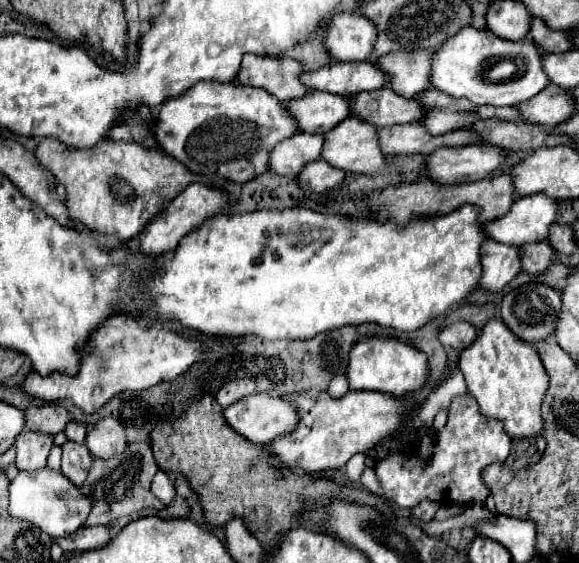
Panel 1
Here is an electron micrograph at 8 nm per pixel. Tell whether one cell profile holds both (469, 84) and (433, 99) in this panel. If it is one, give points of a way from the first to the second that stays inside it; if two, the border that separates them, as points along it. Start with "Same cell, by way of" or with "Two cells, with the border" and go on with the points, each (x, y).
Two cells, with the border (432, 87), (435, 87), (442, 93), (448, 94), (450, 97), (464, 98), (478, 105), (491, 105), (498, 107), (516, 106)

